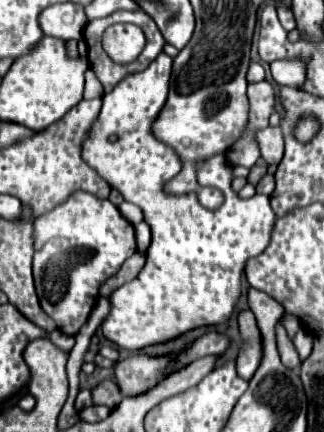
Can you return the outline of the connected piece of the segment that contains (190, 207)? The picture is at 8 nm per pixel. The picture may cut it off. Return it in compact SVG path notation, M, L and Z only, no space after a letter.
M161 52L143 72L127 74L113 88L113 92L105 94L101 120L97 124L117 124L117 132L113 132L117 140L115 142L99 140L95 144L95 152L83 158L91 168L97 170L97 174L107 184L111 184L111 188L119 190L127 202L133 202L143 210L145 222L151 226L151 234L153 234L151 246L147 250L145 266L131 282L117 288L117 292L113 292L113 298L111 298L111 304L119 306L119 348L127 348L127 350L139 350L149 344L171 340L197 326L225 322L231 316L235 302L241 294L241 272L245 268L245 262L253 256L259 256L263 248L267 248L271 240L271 230L275 224L275 212L269 206L269 196L253 196L249 200L241 200L233 192L231 166L225 160L225 154L217 154L211 160L203 162L197 174L197 182L201 186L213 186L223 192L225 202L221 208L217 210L203 208L195 192L175 196L163 190L163 186L181 170L179 156L173 154L173 150L167 144L155 140L151 132L151 124L157 118L159 110L163 108L163 102L167 100L169 74L171 74L171 58Z

